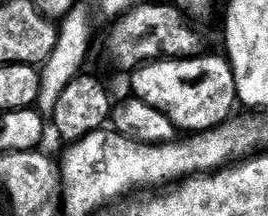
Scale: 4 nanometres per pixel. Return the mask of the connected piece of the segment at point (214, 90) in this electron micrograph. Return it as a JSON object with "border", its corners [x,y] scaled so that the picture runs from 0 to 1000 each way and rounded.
{"border":[[[761,245],[709,273],[604,273],[575,292],[545,292],[489,333],[485,366],[493,366],[489,435],[511,458],[545,468],[545,486],[601,514],[660,597],[687,616],[780,606],[787,588],[847,569],[869,528],[866,491],[884,491],[888,477],[873,338],[832,250]]]}

